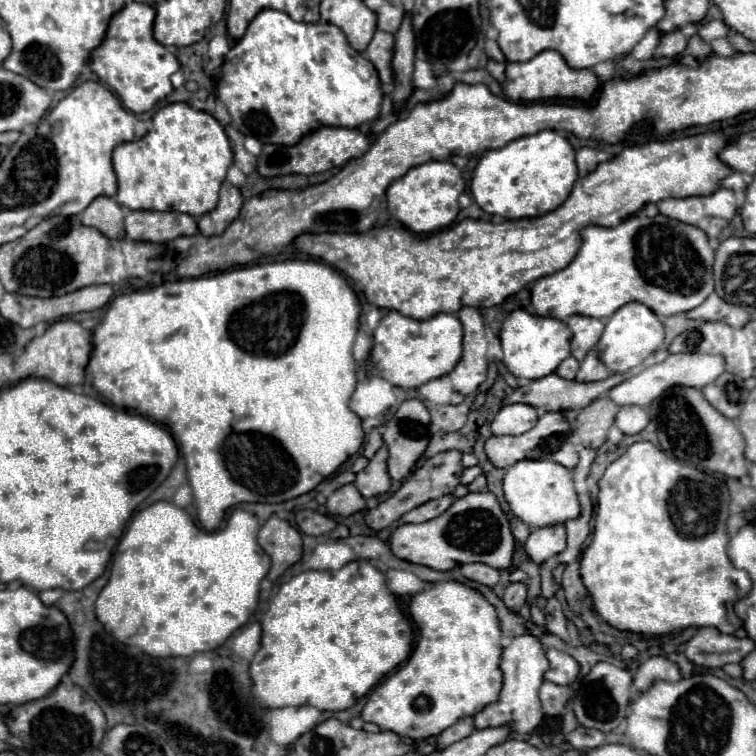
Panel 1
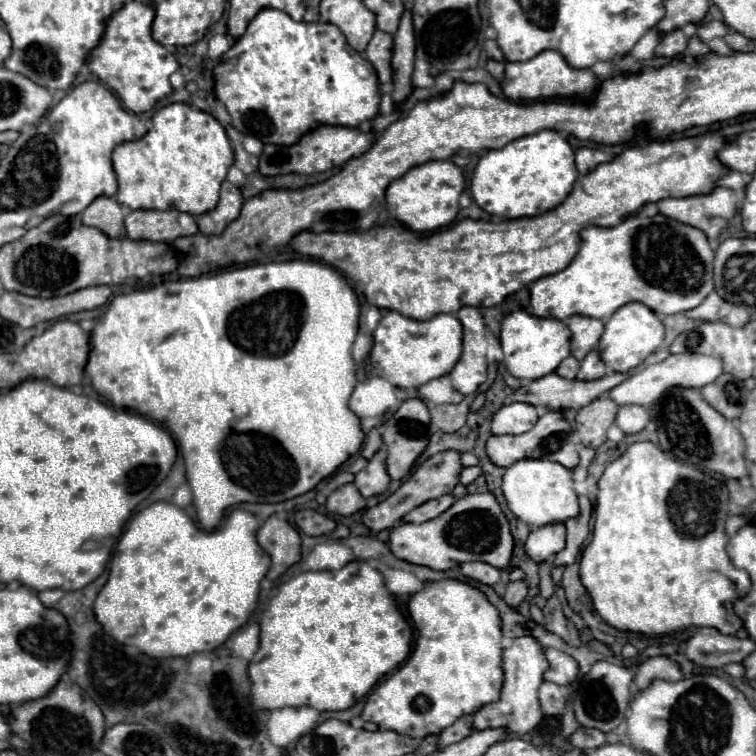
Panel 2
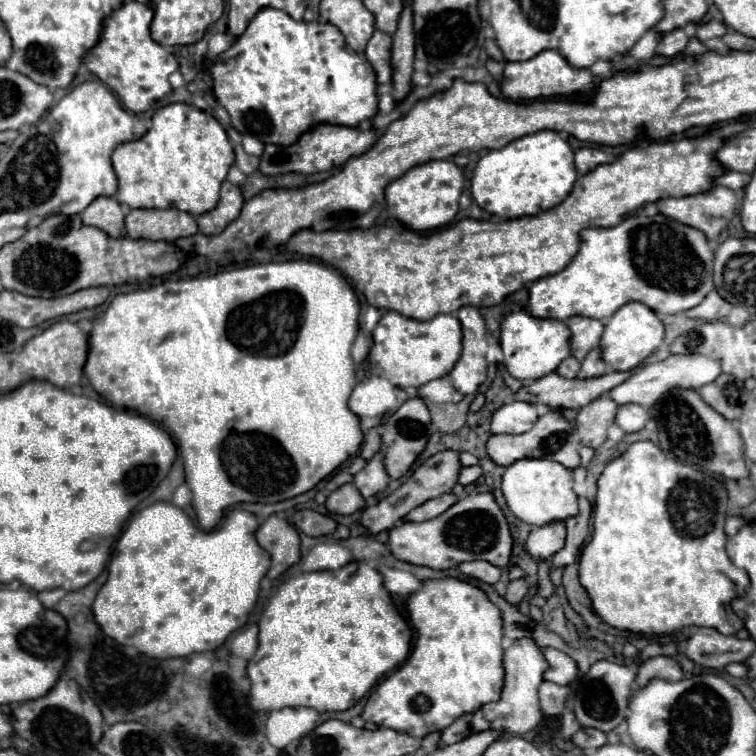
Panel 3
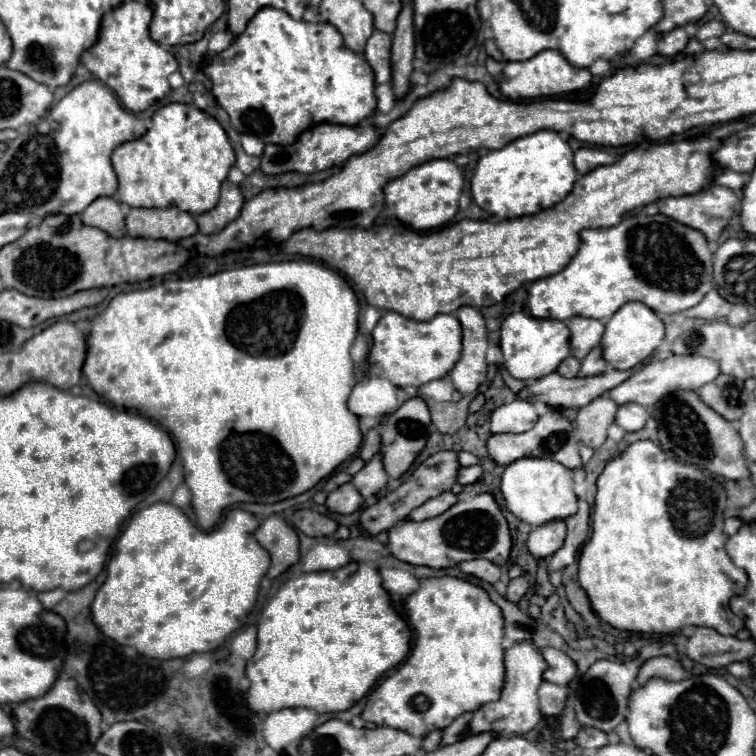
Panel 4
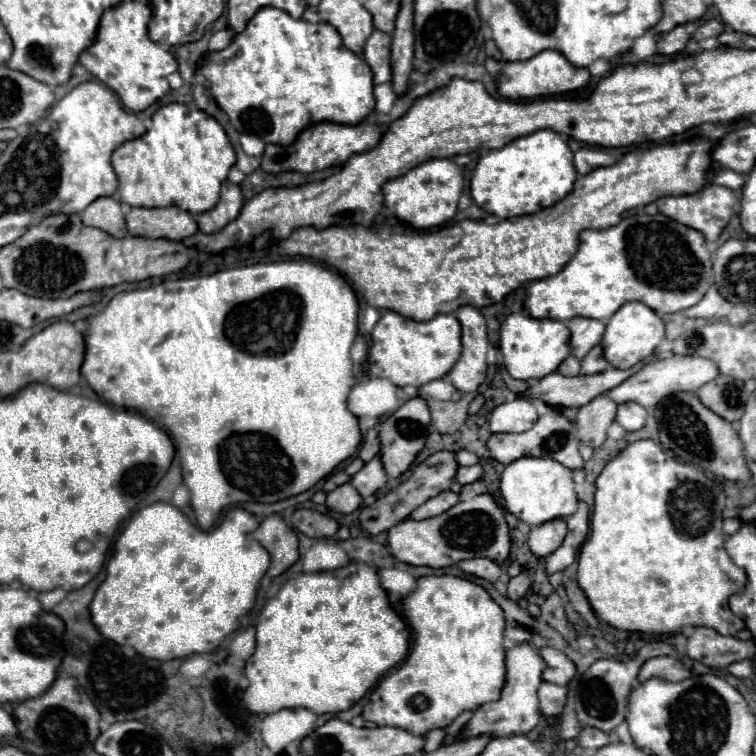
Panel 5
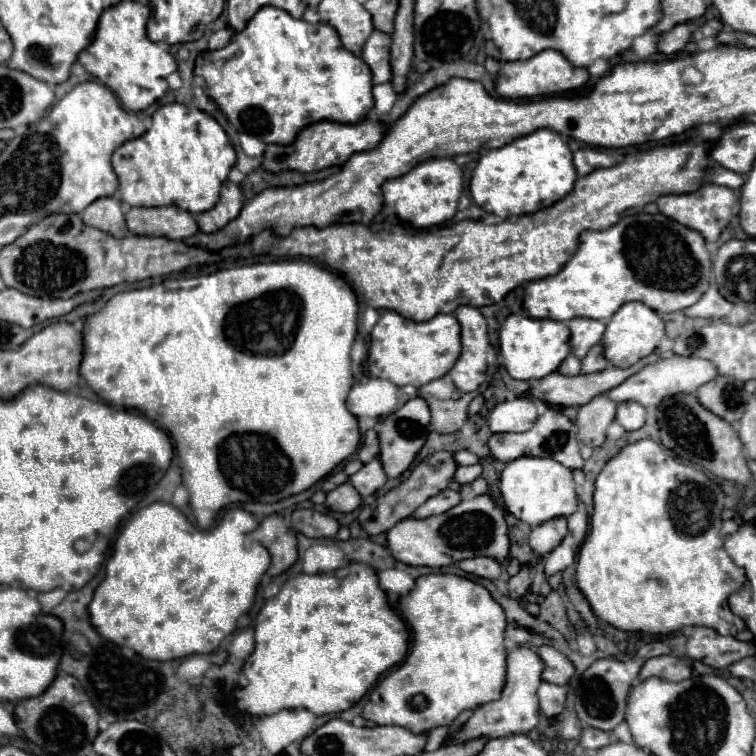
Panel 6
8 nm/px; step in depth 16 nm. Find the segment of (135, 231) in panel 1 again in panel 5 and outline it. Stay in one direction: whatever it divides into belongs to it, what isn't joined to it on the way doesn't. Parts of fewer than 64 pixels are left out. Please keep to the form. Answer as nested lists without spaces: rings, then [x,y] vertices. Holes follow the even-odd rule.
[[[176,206],[168,208],[130,208],[126,226],[132,236],[184,240],[198,232],[198,224],[190,212]]]

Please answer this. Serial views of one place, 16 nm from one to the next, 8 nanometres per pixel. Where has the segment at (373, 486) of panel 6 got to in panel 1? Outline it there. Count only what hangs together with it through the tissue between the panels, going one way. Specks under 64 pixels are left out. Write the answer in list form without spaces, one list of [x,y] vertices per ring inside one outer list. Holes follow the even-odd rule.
[[[382,446],[374,454],[374,458],[368,462],[368,466],[356,474],[354,484],[364,498],[384,494],[390,488],[390,474],[386,470],[386,458],[388,458],[388,450]]]

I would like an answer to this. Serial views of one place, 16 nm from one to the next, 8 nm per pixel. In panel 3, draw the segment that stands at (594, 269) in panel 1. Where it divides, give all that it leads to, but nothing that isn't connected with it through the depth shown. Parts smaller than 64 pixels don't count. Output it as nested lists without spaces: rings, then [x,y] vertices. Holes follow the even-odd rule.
[[[632,214],[612,228],[582,230],[582,244],[572,262],[562,272],[540,278],[530,284],[528,306],[532,316],[536,318],[556,318],[556,320],[566,320],[572,316],[592,316],[598,320],[610,318],[620,306],[634,300],[650,306],[656,314],[676,314],[700,304],[712,288],[714,288],[712,250],[708,248],[706,236],[700,230],[680,224],[676,220],[668,220],[662,214],[656,216]]]

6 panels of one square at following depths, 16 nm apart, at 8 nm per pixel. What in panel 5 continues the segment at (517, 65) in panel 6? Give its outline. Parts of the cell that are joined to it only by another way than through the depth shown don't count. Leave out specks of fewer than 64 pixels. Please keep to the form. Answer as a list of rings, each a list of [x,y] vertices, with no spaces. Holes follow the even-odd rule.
[[[542,50],[524,62],[504,62],[498,76],[498,92],[504,98],[520,100],[520,98],[536,98],[536,96],[552,96],[570,90],[584,88],[590,82],[590,72],[586,68],[572,66],[560,52]]]

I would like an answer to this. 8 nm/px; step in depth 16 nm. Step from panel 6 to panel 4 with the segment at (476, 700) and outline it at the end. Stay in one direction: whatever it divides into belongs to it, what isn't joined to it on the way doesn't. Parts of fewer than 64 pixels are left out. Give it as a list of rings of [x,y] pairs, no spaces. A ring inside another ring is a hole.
[[[440,576],[440,578],[422,578],[420,580],[420,586],[418,590],[414,590],[406,600],[404,600],[404,612],[406,612],[406,618],[410,620],[412,628],[416,630],[416,644],[410,652],[410,656],[406,658],[406,662],[402,662],[390,676],[386,676],[368,696],[368,702],[364,706],[364,712],[362,712],[362,718],[368,720],[368,722],[374,722],[376,726],[390,726],[390,728],[400,728],[400,730],[406,730],[408,734],[412,736],[426,736],[430,730],[436,730],[436,728],[446,728],[452,724],[454,718],[458,718],[462,712],[474,712],[476,708],[480,708],[482,704],[486,702],[492,702],[492,700],[498,700],[500,698],[500,692],[502,692],[502,686],[504,686],[504,648],[502,648],[502,638],[504,638],[504,616],[502,616],[502,610],[490,600],[488,592],[468,580],[462,580],[462,578],[454,578],[454,576]]]

